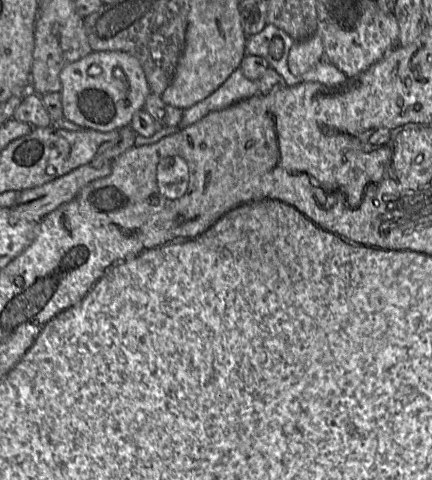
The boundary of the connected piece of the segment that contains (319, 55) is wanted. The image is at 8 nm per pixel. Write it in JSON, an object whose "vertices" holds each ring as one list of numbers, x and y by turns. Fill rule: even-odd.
{"vertices":[[317,32,310,37,295,41,288,52,288,68,295,75,311,70,324,57,324,46]]}

